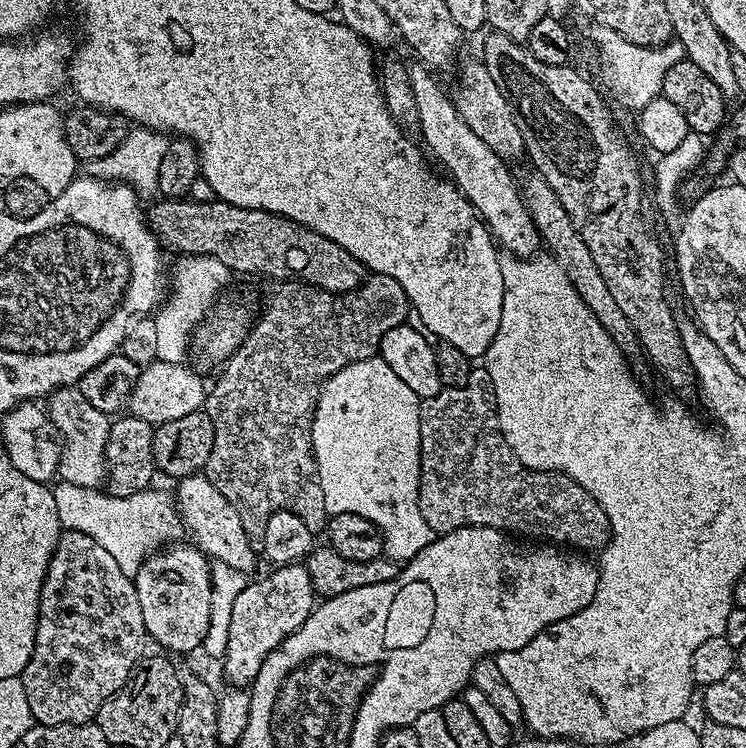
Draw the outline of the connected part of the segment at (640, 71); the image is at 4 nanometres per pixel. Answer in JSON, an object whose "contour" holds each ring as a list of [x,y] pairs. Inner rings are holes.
{"contour":[[[599,27],[597,33],[594,40],[600,60],[600,74],[605,84],[603,87],[608,88],[624,107],[634,112],[643,111],[650,102],[659,99],[666,72],[680,59],[679,49],[672,44],[658,48],[638,46],[609,28]]]}

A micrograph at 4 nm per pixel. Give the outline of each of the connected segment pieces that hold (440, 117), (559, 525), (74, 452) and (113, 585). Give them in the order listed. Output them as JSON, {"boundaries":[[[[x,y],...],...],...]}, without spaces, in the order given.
{"boundaries":[[[[419,62],[413,63],[409,67],[411,89],[416,100],[416,106],[419,116],[418,132],[422,134],[425,144],[428,146],[427,151],[431,152],[440,159],[440,164],[448,168],[447,175],[453,184],[459,188],[462,195],[476,207],[476,212],[480,215],[481,220],[488,226],[488,231],[492,234],[492,239],[505,253],[511,254],[516,258],[531,258],[541,251],[542,241],[530,214],[524,205],[524,199],[520,196],[519,187],[514,183],[512,185],[512,176],[508,173],[509,165],[500,158],[498,153],[494,153],[490,146],[481,140],[480,137],[470,128],[468,124],[459,116],[455,106],[455,101],[448,98],[445,92],[438,86],[433,73],[425,68]]],[[[482,366],[473,367],[462,386],[441,387],[440,393],[419,405],[418,435],[418,506],[433,533],[482,526],[497,528],[516,538],[529,536],[536,540],[532,542],[571,546],[576,550],[600,550],[608,543],[610,529],[602,506],[574,478],[561,472],[535,472],[516,461],[500,432],[494,386]]],[[[76,386],[57,388],[47,397],[46,411],[62,441],[59,479],[79,488],[100,488],[105,483],[108,471],[106,438],[110,416],[96,410],[92,403],[86,402],[85,395],[81,394]]],[[[78,530],[61,531],[40,591],[34,654],[30,654],[30,662],[26,662],[19,675],[33,721],[50,726],[95,721],[100,707],[132,679],[134,669],[145,655],[147,640],[148,631],[142,622],[135,579],[118,566],[116,559],[104,547],[98,546],[90,534]]]]}

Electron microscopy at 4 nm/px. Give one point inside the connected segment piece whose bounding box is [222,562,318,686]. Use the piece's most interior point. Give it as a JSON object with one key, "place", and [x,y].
{"place":[266,612]}

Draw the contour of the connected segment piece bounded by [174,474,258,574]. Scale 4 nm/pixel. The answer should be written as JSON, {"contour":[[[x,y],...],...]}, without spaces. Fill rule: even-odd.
{"contour":[[[197,474],[183,477],[174,491],[176,511],[186,532],[192,535],[191,543],[199,548],[205,556],[213,561],[230,566],[234,571],[247,574],[258,560],[258,552],[254,549],[254,542],[246,534],[242,518],[218,490],[210,483],[207,476]]]}

